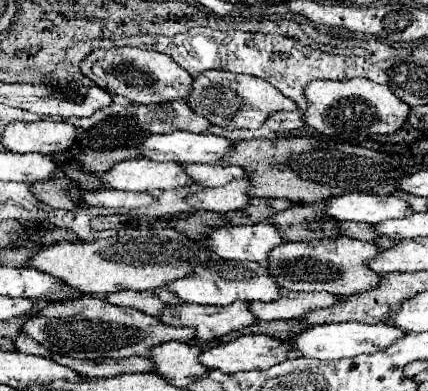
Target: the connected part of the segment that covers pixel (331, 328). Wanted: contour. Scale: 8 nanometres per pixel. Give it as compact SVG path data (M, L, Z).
M330 323L330 325L314 325L308 331L300 333L298 337L290 339L292 349L300 357L314 357L314 359L326 359L336 361L344 357L356 357L360 353L372 353L372 351L384 351L384 347L390 347L396 343L396 339L402 339L406 331L400 331L398 327L392 327L388 323L380 325L366 325L366 323Z

